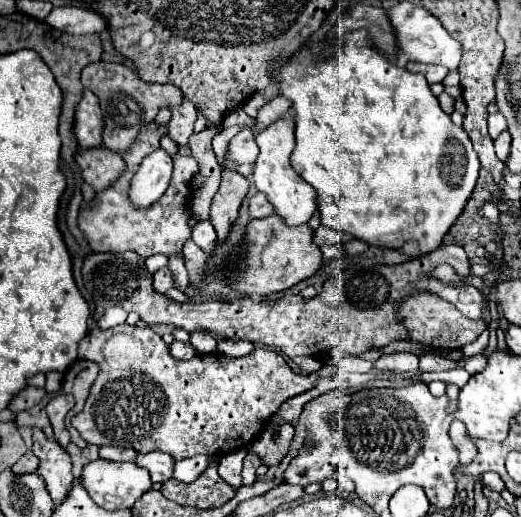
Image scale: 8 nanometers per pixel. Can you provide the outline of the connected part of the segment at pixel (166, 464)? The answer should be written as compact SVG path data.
M153 451L145 455L137 455L135 463L151 473L153 483L165 483L173 477L173 457L169 457L169 453Z

